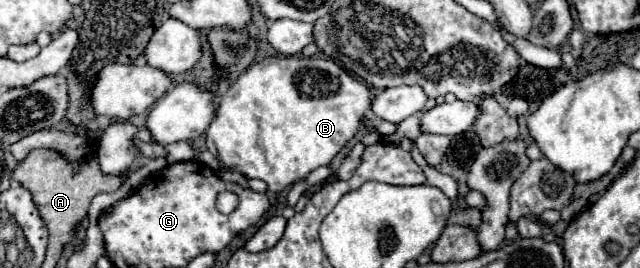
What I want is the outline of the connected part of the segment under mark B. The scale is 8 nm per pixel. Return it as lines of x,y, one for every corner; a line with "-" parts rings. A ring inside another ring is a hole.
266,57
248,67
236,83
220,97
216,117
206,129
206,147
218,157
224,169
242,173
248,179
262,179
268,191
280,193
304,179
310,171
328,165
332,157
356,135
360,117
370,111
372,95
366,83
354,79
332,59
322,57

